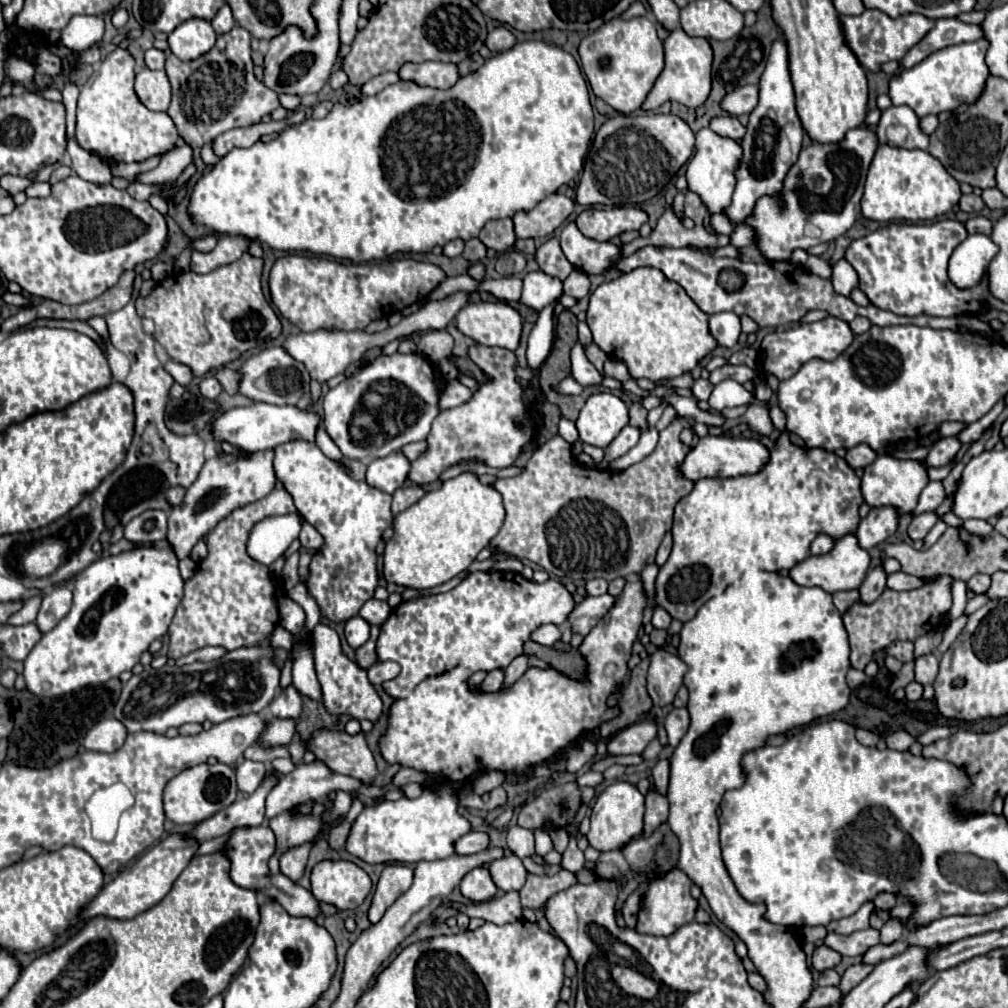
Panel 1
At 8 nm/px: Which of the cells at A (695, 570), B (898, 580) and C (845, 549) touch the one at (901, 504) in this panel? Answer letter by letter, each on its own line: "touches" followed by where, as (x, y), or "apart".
A: touches (860, 490)
B: apart
C: apart

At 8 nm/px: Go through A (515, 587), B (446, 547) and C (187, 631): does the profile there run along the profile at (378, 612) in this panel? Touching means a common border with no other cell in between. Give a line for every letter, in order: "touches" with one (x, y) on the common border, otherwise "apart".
A: touches (386, 618)
B: apart
C: apart

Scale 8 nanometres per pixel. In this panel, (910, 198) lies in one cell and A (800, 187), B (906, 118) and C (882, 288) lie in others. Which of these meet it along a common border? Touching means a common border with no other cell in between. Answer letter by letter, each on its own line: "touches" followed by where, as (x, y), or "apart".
A: touches (865, 179)
B: touches (903, 147)
C: touches (900, 221)

